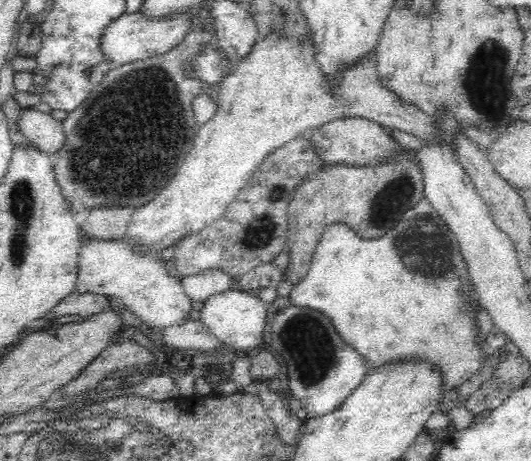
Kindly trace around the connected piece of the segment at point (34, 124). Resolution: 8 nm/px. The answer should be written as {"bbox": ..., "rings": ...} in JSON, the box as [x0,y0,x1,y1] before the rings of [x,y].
{"bbox":[18,108,67,156],"rings":[[[35,108],[23,109],[18,120],[20,132],[33,141],[39,149],[54,156],[63,150],[67,135],[63,131],[63,120],[57,120],[50,114],[37,111]]]}

